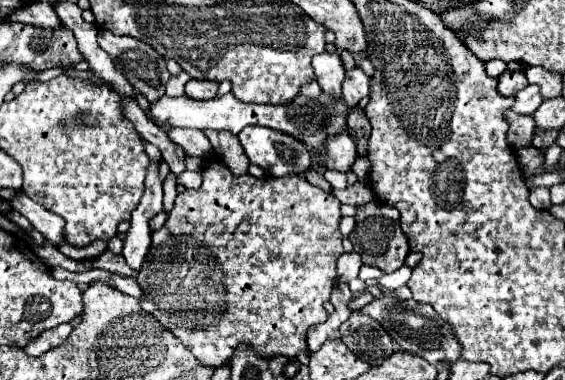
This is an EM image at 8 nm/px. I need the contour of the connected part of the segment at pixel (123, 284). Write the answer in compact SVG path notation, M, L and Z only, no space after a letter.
M112 276L112 282L114 282L114 286L120 290L120 292L124 292L124 294L128 294L128 296L134 296L134 298L142 298L142 292L140 292L140 286L136 286L136 278L122 278L122 276Z

